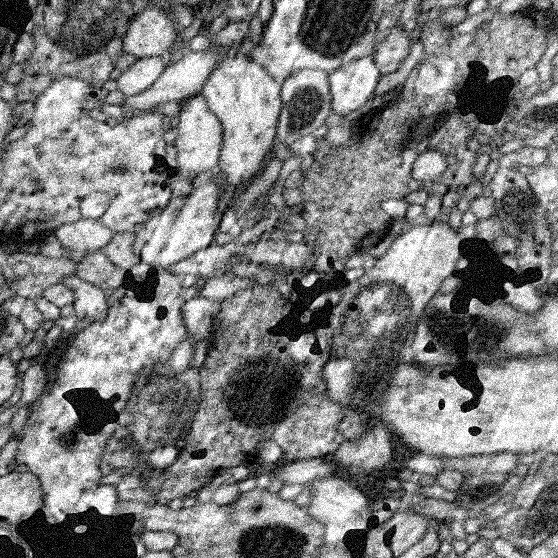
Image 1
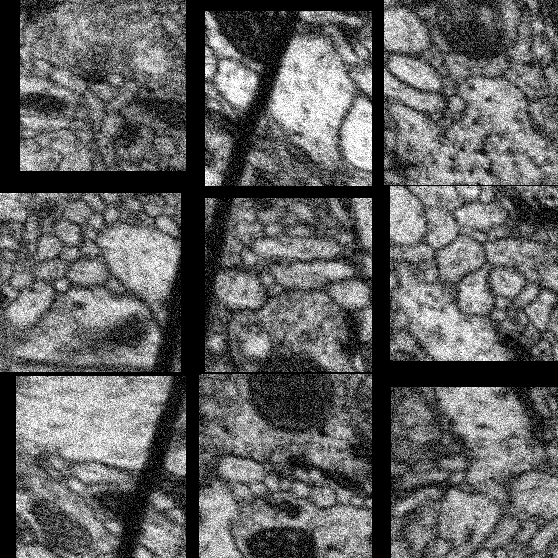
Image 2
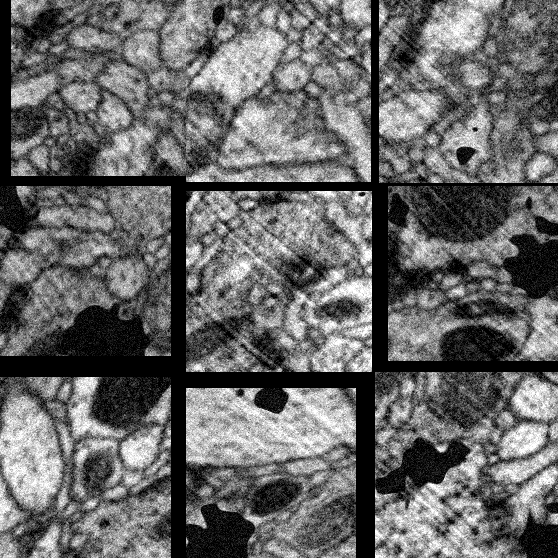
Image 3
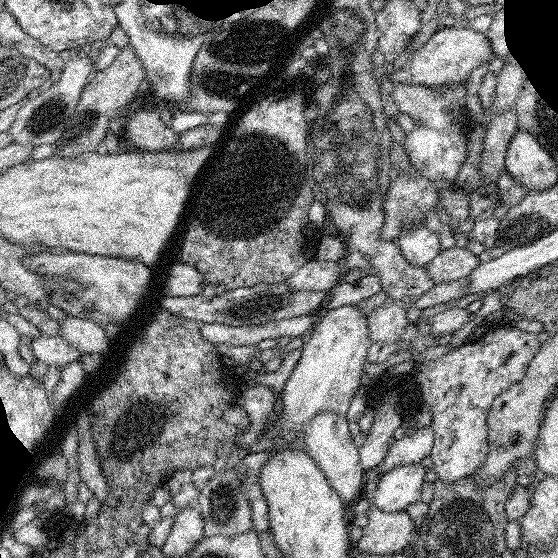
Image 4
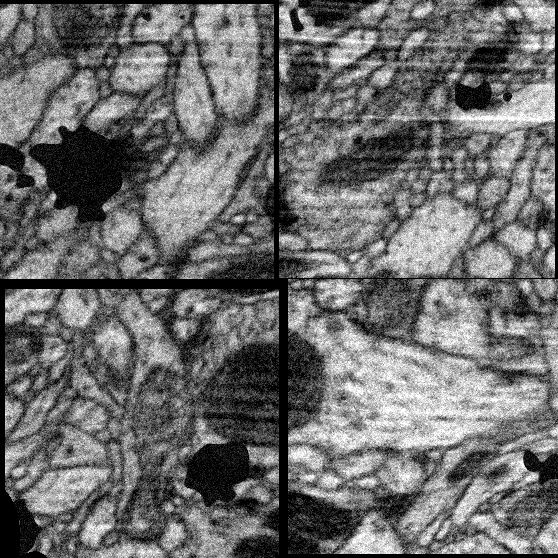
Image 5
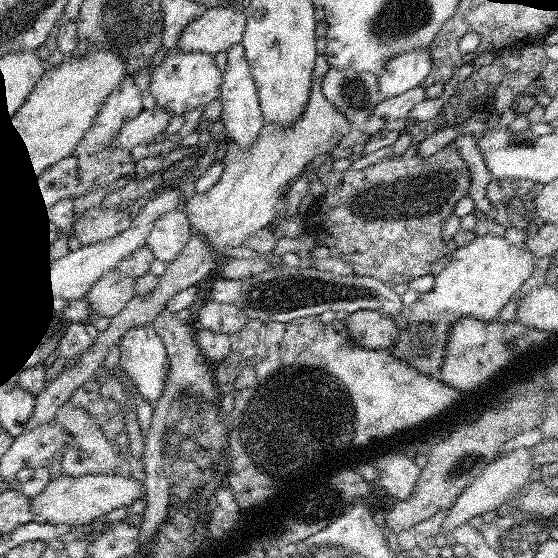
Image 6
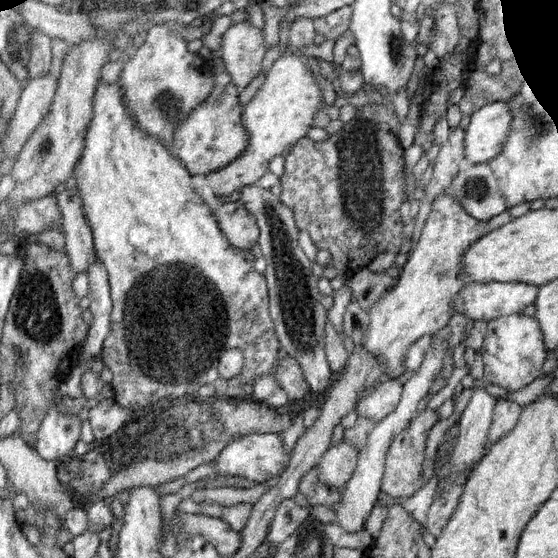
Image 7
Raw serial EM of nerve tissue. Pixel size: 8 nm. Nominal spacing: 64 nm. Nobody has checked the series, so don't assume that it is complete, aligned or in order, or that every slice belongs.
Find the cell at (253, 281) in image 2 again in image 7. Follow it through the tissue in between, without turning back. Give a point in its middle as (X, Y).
(238, 225)

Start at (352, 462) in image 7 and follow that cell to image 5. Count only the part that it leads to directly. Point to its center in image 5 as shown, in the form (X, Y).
(78, 306)

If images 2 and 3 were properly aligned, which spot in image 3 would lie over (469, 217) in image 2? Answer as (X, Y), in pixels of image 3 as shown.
(107, 43)

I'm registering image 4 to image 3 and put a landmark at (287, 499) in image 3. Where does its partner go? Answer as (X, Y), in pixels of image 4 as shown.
(35, 111)

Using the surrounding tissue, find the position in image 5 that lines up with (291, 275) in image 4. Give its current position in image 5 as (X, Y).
(225, 306)

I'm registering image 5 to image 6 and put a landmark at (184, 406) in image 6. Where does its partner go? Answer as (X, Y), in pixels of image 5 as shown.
(154, 388)

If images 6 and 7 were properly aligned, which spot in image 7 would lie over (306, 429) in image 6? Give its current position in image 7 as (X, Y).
(168, 317)

